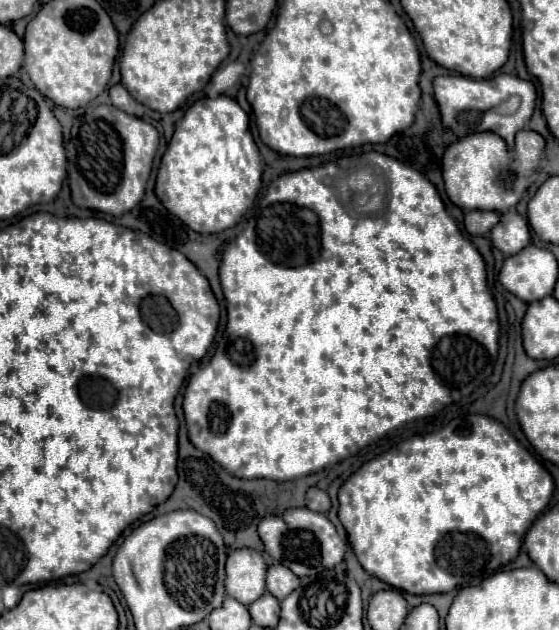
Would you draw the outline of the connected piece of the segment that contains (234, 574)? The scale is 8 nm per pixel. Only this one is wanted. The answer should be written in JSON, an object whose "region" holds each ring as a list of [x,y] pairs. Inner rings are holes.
{"region":[[[241,548],[227,556],[225,590],[231,598],[249,606],[265,594],[267,564],[257,550]]]}

